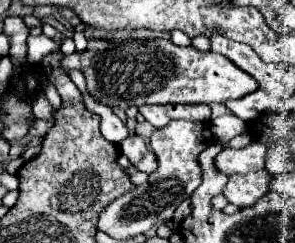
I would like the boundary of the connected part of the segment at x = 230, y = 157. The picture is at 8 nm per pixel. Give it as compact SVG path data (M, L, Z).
M256 141L250 143L244 149L230 149L224 147L218 157L214 159L214 165L220 173L224 175L234 175L234 173L250 173L250 171L258 171L264 167L264 159L266 159L266 147L258 145Z

